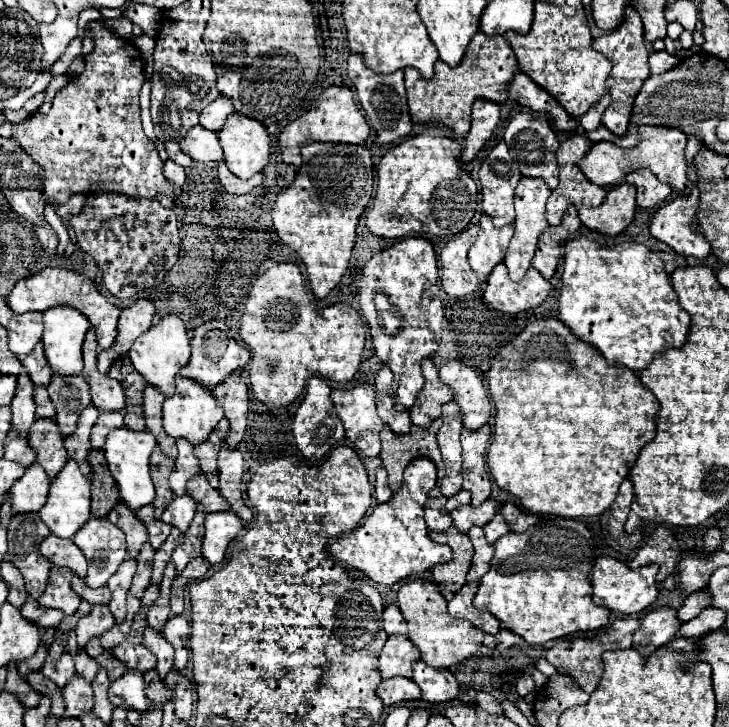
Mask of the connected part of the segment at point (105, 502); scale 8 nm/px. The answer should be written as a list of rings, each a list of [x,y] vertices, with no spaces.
[[[90,451],[88,463],[92,465],[92,515],[106,517],[110,509],[120,501],[116,481],[108,473],[104,451]]]

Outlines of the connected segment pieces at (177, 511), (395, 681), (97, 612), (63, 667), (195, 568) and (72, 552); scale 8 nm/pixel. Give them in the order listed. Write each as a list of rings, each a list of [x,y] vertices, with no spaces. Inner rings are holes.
[[[184,493],[170,501],[170,505],[162,513],[162,519],[178,527],[180,531],[186,531],[194,519],[194,511],[196,511],[196,501],[188,493]]]
[[[392,677],[392,679],[380,681],[376,693],[384,701],[384,705],[396,705],[400,701],[420,699],[420,687],[416,687],[412,679],[404,679],[404,677]]]
[[[96,605],[90,609],[88,615],[84,615],[78,625],[76,625],[76,635],[78,635],[78,645],[84,647],[92,637],[102,635],[106,629],[110,629],[116,623],[112,619],[112,613],[108,611],[108,605]]]
[[[64,651],[58,659],[46,659],[42,673],[46,679],[54,681],[58,687],[64,687],[70,677],[74,675],[74,663],[72,663],[72,655],[68,651]]]
[[[196,557],[196,559],[192,559],[192,563],[188,563],[188,567],[182,571],[182,577],[186,577],[186,579],[200,579],[200,577],[206,575],[208,567],[210,567],[208,561],[204,561],[202,557]]]
[[[48,535],[42,543],[40,543],[40,553],[52,561],[54,565],[60,567],[68,567],[74,573],[78,573],[80,577],[86,575],[86,559],[84,553],[80,553],[80,549],[74,545],[72,539],[60,539],[56,535]]]

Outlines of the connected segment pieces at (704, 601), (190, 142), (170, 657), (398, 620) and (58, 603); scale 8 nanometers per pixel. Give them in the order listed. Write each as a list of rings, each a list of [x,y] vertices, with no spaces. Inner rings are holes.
[[[708,589],[690,593],[690,597],[686,597],[684,605],[678,609],[678,615],[680,615],[680,619],[690,621],[690,619],[694,619],[702,609],[710,607],[711,601],[711,593]]]
[[[192,127],[188,135],[180,141],[180,149],[190,155],[194,161],[220,161],[222,147],[218,141],[218,133],[208,131],[206,127]]]
[[[152,627],[144,629],[144,645],[150,647],[150,651],[156,655],[158,663],[156,663],[156,671],[158,675],[164,679],[166,673],[172,669],[174,665],[174,651],[172,645],[164,639],[164,635],[160,631],[152,631]]]
[[[388,605],[384,609],[384,629],[388,635],[406,635],[408,629],[406,629],[406,623],[404,623],[404,617],[400,615],[400,609],[396,605]]]
[[[52,567],[50,575],[48,575],[46,591],[38,599],[38,603],[44,607],[62,609],[66,615],[72,615],[78,609],[80,599],[76,599],[76,595],[72,595],[70,579],[72,579],[72,571],[60,571],[60,567]]]

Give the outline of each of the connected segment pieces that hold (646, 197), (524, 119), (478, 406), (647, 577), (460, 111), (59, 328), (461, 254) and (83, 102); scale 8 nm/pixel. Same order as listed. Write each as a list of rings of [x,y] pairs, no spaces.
[[[636,169],[636,171],[630,171],[626,175],[626,181],[636,185],[638,187],[638,197],[636,197],[636,203],[640,207],[658,207],[662,205],[668,195],[672,193],[672,187],[668,187],[666,183],[660,183],[656,179],[656,175],[652,175],[652,171],[648,169]]]
[[[520,111],[512,117],[504,131],[504,141],[510,149],[512,161],[518,165],[522,175],[528,177],[542,177],[550,189],[558,187],[558,173],[560,167],[556,163],[556,149],[558,149],[558,137],[550,127],[550,121],[546,115],[536,115],[532,111]]]
[[[452,359],[440,367],[440,379],[454,389],[454,401],[460,405],[464,427],[480,429],[490,421],[490,401],[482,377],[460,359]]]
[[[602,555],[594,561],[594,567],[590,571],[590,583],[592,583],[592,589],[594,589],[592,599],[600,607],[606,607],[614,613],[622,613],[622,615],[640,613],[648,605],[652,605],[658,597],[658,587],[656,587],[656,581],[654,581],[656,573],[658,573],[656,565],[644,565],[644,567],[638,567],[638,569],[630,569],[624,561]]]
[[[478,31],[458,67],[448,67],[446,63],[438,61],[434,65],[432,79],[420,79],[420,73],[412,69],[404,69],[404,81],[408,91],[408,107],[410,117],[414,123],[424,121],[442,121],[444,125],[452,127],[458,137],[464,137],[470,131],[470,109],[476,99],[490,99],[496,103],[506,101],[506,85],[518,71],[518,63],[514,51],[510,49],[508,41],[502,35],[488,37],[486,33]]]
[[[74,307],[44,311],[44,351],[54,373],[76,375],[82,371],[82,343],[90,323]]]
[[[464,229],[454,235],[440,253],[440,285],[450,297],[472,295],[484,281],[468,265],[466,253],[476,239],[476,229]]]
[[[90,21],[88,23],[88,33],[94,41],[94,51],[86,55],[86,69],[82,75],[74,75],[68,85],[64,89],[60,89],[54,97],[54,103],[52,103],[52,109],[46,113],[46,115],[30,115],[26,121],[22,123],[16,123],[14,129],[12,129],[12,137],[26,149],[28,155],[32,155],[32,159],[36,163],[42,165],[44,169],[44,195],[54,203],[54,205],[64,205],[68,203],[68,199],[74,195],[74,193],[100,193],[100,191],[110,191],[110,193],[122,193],[122,195],[128,195],[128,197],[148,197],[148,199],[156,199],[156,197],[168,197],[168,199],[178,199],[178,187],[168,181],[164,177],[164,161],[160,159],[158,155],[158,149],[156,145],[144,135],[142,131],[142,121],[140,121],[140,103],[138,103],[138,93],[140,93],[140,87],[144,83],[144,59],[140,57],[140,51],[136,49],[130,41],[122,39],[120,35],[116,35],[114,31],[110,31],[102,21]]]

